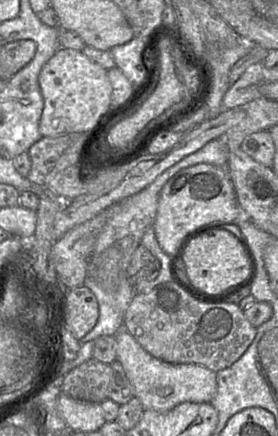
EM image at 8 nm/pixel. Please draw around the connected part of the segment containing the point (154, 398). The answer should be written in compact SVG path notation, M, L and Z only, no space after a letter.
M125 329L118 331L114 338L117 361L123 366L126 376L133 386L135 398L141 402L144 410L166 413L184 402L210 403L214 398L217 391L215 372L197 364L170 364L161 361L146 352Z

